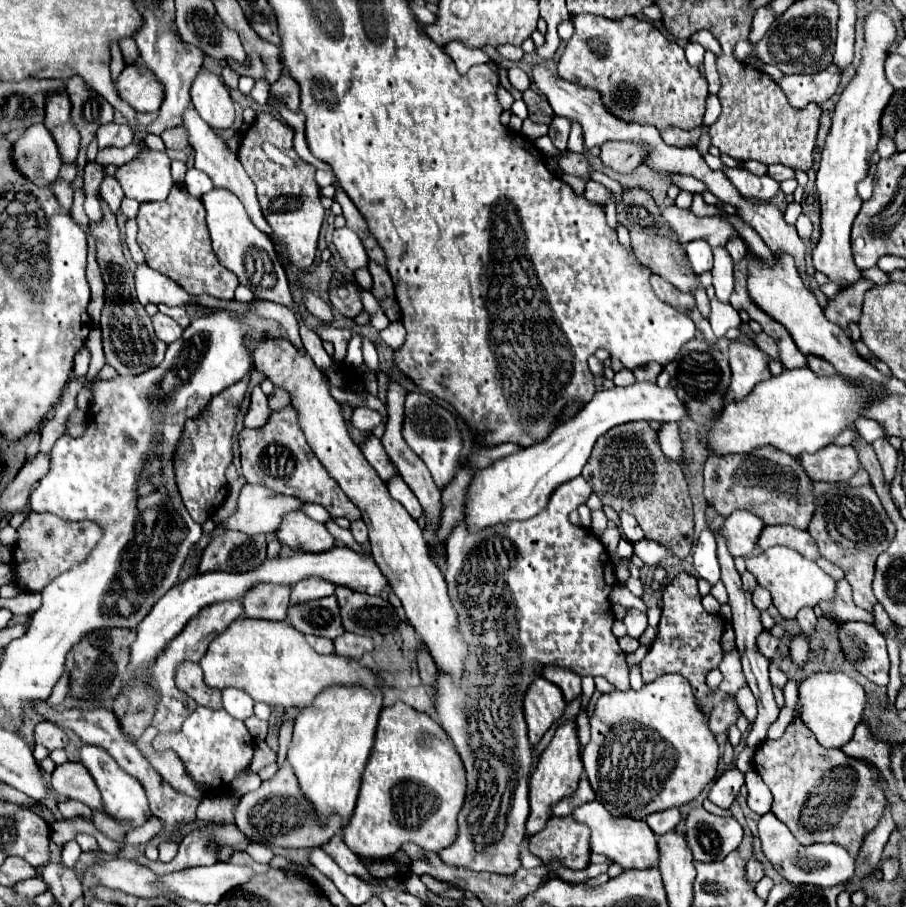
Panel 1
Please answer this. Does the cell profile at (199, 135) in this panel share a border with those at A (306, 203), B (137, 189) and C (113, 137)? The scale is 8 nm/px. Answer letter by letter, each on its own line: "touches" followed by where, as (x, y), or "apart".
A: touches (255, 193)
B: apart
C: apart

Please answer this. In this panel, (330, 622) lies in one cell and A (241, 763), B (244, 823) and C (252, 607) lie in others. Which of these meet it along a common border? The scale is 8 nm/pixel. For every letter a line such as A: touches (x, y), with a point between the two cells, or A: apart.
A: apart
B: apart
C: touches (287, 612)

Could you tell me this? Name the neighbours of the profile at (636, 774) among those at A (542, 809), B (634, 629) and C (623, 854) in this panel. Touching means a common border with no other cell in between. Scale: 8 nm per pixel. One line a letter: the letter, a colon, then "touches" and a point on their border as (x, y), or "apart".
A: touches (581, 761)
B: apart
C: touches (617, 815)

